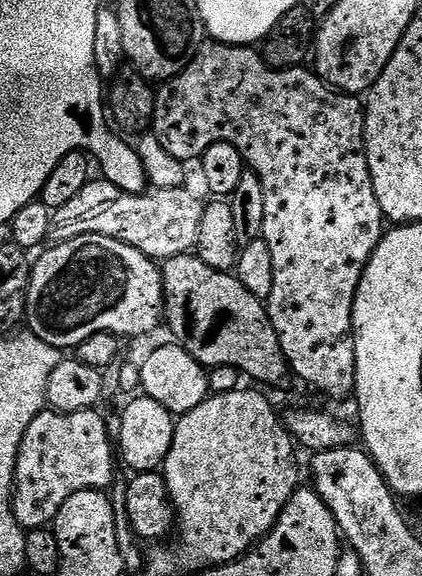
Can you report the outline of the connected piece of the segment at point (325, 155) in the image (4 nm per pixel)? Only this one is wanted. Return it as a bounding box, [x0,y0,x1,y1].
[153,43,385,398]

